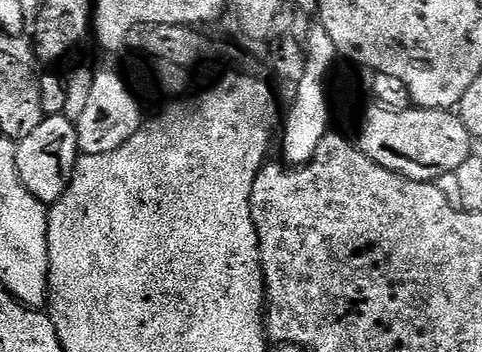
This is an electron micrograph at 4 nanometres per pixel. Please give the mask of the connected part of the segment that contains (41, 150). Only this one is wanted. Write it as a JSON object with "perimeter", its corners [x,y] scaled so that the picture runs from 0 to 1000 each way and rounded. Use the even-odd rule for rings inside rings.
{"perimeter":[[[131,324],[98,327],[93,341],[58,381],[58,392],[35,401],[33,483],[41,494],[41,517],[73,557],[83,577],[108,582],[141,540],[141,517],[158,483],[158,460],[166,440],[160,403],[156,344]]]}

